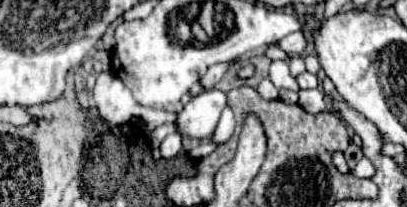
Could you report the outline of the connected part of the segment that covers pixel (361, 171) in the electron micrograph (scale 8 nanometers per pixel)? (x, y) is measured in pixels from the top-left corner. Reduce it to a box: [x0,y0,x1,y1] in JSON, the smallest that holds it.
[352,157,376,177]

